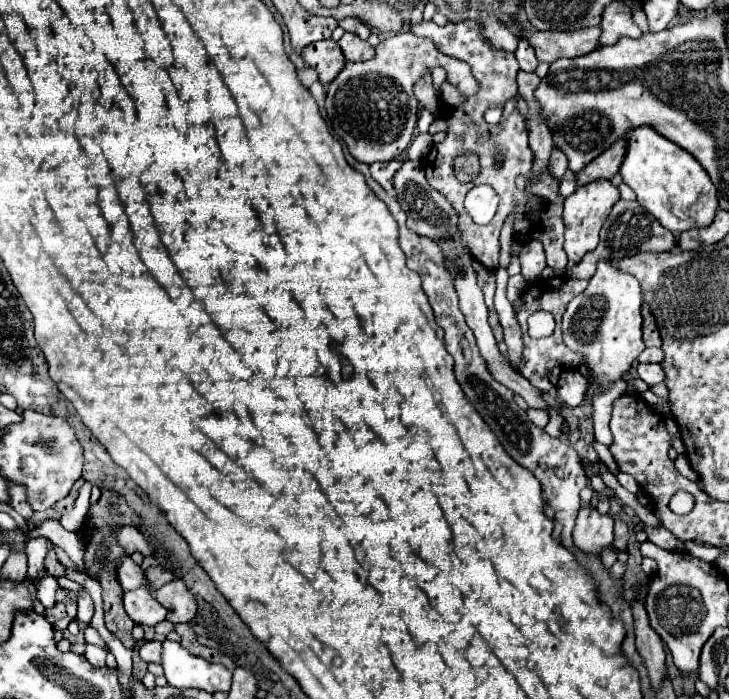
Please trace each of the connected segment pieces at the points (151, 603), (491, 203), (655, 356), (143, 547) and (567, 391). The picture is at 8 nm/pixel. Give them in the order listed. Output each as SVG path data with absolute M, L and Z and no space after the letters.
M143 589L125 591L125 611L137 625L149 627L155 627L167 617L167 609L163 609L153 593Z
M475 185L465 197L465 209L475 223L487 223L497 211L499 197L491 185Z
M649 347L637 359L639 359L639 363L661 363L663 361L663 351L657 349L657 347Z
M121 527L119 529L119 533L117 533L117 539L119 539L119 545L125 549L125 551L129 551L129 553L135 553L135 551L139 551L139 553L143 553L145 557L151 557L155 551L153 551L153 547L149 545L149 541L145 539L145 535L143 533L139 533L139 529L135 529L135 527Z
M567 369L559 375L557 383L557 401L563 407L577 407L583 403L587 391L587 379L579 373L579 369Z

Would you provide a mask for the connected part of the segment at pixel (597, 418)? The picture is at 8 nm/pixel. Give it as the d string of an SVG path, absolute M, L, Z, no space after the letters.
M621 379L617 381L609 391L605 391L603 395L593 397L593 427L595 427L595 439L603 445L611 443L611 431L609 431L609 417L611 417L611 409L613 403L617 401L617 397L621 397L627 389L627 383Z

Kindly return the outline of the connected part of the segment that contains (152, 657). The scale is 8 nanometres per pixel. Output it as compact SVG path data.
M153 639L153 641L141 641L139 645L139 655L143 661L153 661L153 663L159 663L159 653L161 653L161 641Z

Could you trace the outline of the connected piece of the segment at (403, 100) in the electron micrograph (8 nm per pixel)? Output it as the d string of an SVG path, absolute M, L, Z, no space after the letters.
M411 31L397 33L377 45L375 57L369 61L347 61L343 71L329 83L325 109L333 131L347 143L349 153L367 165L375 161L397 159L411 143L419 101L413 93L415 83L435 67L447 71L447 83L457 87L461 95L475 97L479 83L465 61L443 55L427 37L417 37Z

